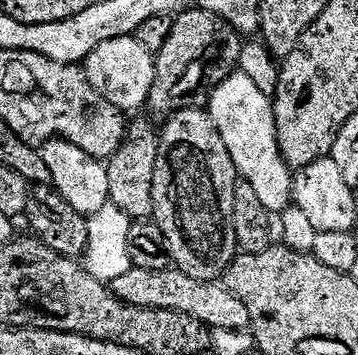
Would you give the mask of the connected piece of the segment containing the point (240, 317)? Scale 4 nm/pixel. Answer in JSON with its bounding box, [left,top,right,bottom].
[108,268,250,331]

